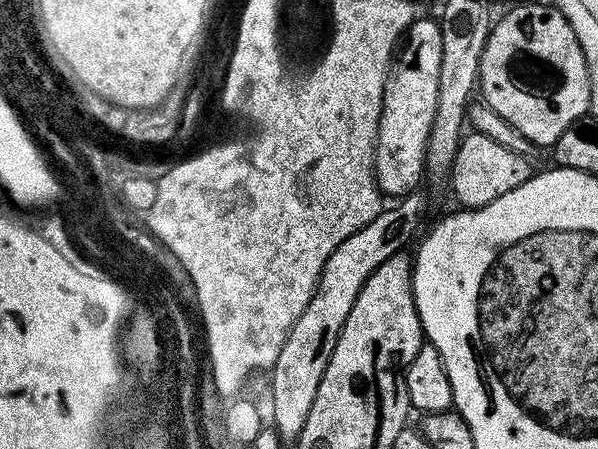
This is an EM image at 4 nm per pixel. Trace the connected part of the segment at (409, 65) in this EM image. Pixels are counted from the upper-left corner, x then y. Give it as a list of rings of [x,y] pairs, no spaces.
[[[435,18],[413,19],[406,32],[406,42],[399,48],[384,81],[380,128],[376,134],[376,186],[385,196],[403,197],[421,186],[426,141],[430,137],[430,125],[434,125],[434,109],[438,109],[438,72],[441,69],[439,22]]]

